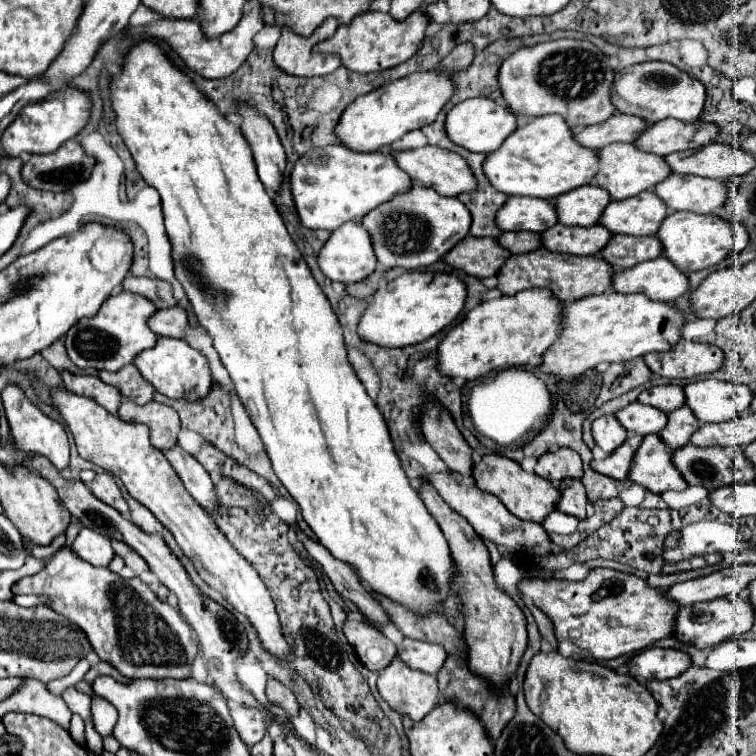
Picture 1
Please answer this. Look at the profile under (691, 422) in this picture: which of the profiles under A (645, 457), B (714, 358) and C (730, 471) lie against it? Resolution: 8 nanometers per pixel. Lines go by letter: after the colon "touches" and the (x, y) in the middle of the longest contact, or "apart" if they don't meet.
A: touches (664, 443)
B: apart
C: touches (680, 447)

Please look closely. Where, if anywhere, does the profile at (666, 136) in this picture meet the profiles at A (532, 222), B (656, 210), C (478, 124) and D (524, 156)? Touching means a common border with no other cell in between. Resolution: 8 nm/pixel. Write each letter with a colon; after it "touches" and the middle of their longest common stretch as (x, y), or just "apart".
A: apart
B: apart
C: apart
D: apart

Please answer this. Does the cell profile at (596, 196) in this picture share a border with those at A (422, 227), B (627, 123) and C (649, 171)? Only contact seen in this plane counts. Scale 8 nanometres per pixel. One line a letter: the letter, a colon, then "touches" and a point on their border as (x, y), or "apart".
A: apart
B: apart
C: touches (603, 189)

